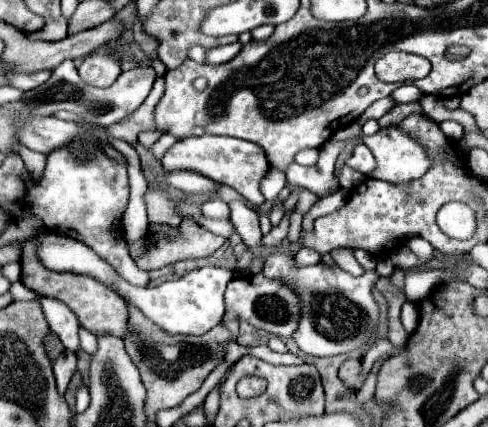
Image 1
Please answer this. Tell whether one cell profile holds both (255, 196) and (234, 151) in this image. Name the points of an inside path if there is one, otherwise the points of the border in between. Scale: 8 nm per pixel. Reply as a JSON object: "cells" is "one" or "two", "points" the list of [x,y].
{"cells":"one","points":[[236,174]]}

